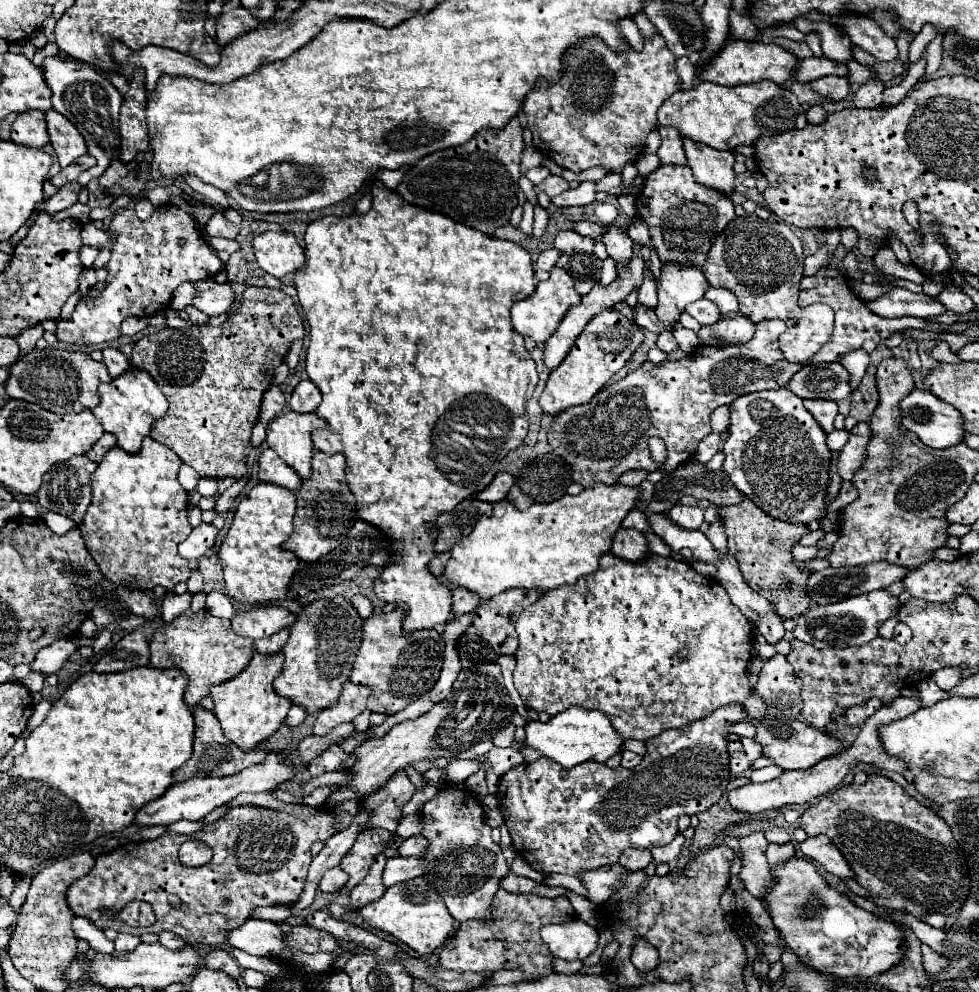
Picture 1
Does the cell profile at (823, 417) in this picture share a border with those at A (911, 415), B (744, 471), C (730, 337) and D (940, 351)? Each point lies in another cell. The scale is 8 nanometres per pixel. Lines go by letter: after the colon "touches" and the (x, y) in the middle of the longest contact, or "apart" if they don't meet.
A: apart
B: touches (813, 417)
C: apart
D: apart

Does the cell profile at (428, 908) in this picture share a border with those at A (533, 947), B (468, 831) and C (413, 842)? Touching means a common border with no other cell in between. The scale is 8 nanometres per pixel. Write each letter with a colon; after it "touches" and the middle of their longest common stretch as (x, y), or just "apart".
A: touches (449, 938)
B: touches (440, 898)
C: apart

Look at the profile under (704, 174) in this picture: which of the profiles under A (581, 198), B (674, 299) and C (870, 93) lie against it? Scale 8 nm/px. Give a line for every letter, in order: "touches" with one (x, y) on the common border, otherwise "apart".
A: apart
B: apart
C: apart

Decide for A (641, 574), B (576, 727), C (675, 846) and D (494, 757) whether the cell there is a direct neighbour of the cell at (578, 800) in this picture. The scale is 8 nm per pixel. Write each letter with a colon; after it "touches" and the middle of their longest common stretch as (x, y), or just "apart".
A: touches (694, 721)
B: touches (573, 766)
C: touches (665, 843)
D: touches (512, 768)

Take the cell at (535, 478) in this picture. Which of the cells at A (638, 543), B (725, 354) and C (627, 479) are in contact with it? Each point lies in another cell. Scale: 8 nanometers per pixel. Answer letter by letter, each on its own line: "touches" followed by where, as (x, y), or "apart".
A: apart
B: touches (566, 462)
C: apart

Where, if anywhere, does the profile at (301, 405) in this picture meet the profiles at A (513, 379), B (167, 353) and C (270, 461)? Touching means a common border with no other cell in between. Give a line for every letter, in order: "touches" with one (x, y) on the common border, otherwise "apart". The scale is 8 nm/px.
A: touches (318, 388)
B: apart
C: apart

